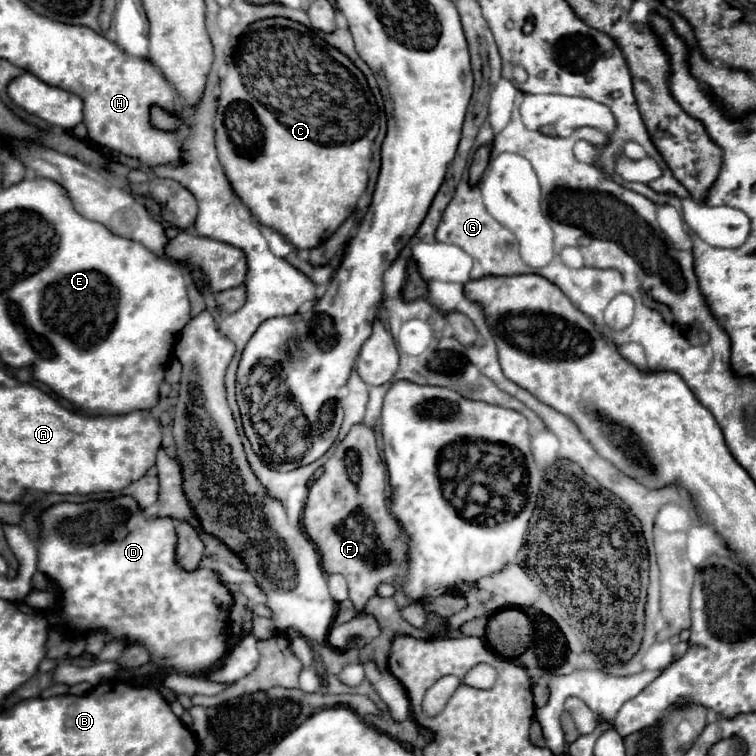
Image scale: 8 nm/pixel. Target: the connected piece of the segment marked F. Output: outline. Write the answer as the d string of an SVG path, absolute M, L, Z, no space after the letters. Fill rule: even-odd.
M355 424L323 468L323 476L309 488L303 526L311 542L317 544L323 570L345 576L349 600L359 614L363 614L363 606L375 596L375 588L381 582L393 582L407 558L407 544L403 542L399 526L387 512L385 464L377 450L375 432L363 424ZM351 476L359 476L359 480L355 482Z

